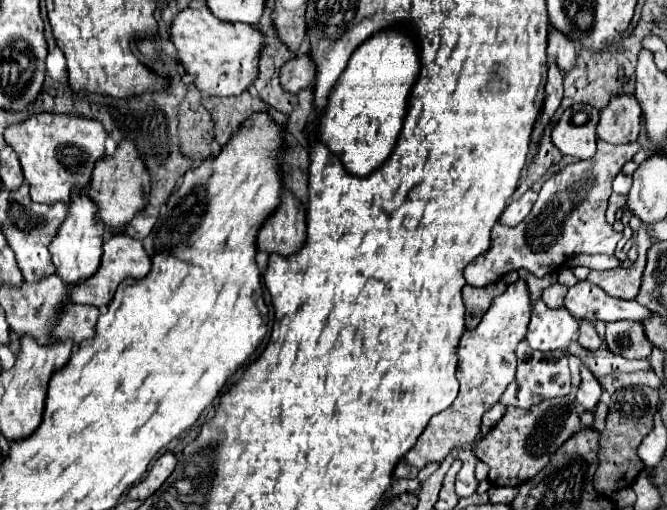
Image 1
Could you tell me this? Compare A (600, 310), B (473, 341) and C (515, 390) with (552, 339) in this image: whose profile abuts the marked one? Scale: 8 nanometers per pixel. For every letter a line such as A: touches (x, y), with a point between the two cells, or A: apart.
A: touches (570, 312)
B: touches (529, 320)
C: touches (542, 351)

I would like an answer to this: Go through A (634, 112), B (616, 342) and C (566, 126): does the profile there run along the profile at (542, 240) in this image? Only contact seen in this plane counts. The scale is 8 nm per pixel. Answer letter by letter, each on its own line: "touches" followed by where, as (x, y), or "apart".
A: touches (615, 145)
B: apart
C: touches (592, 156)

